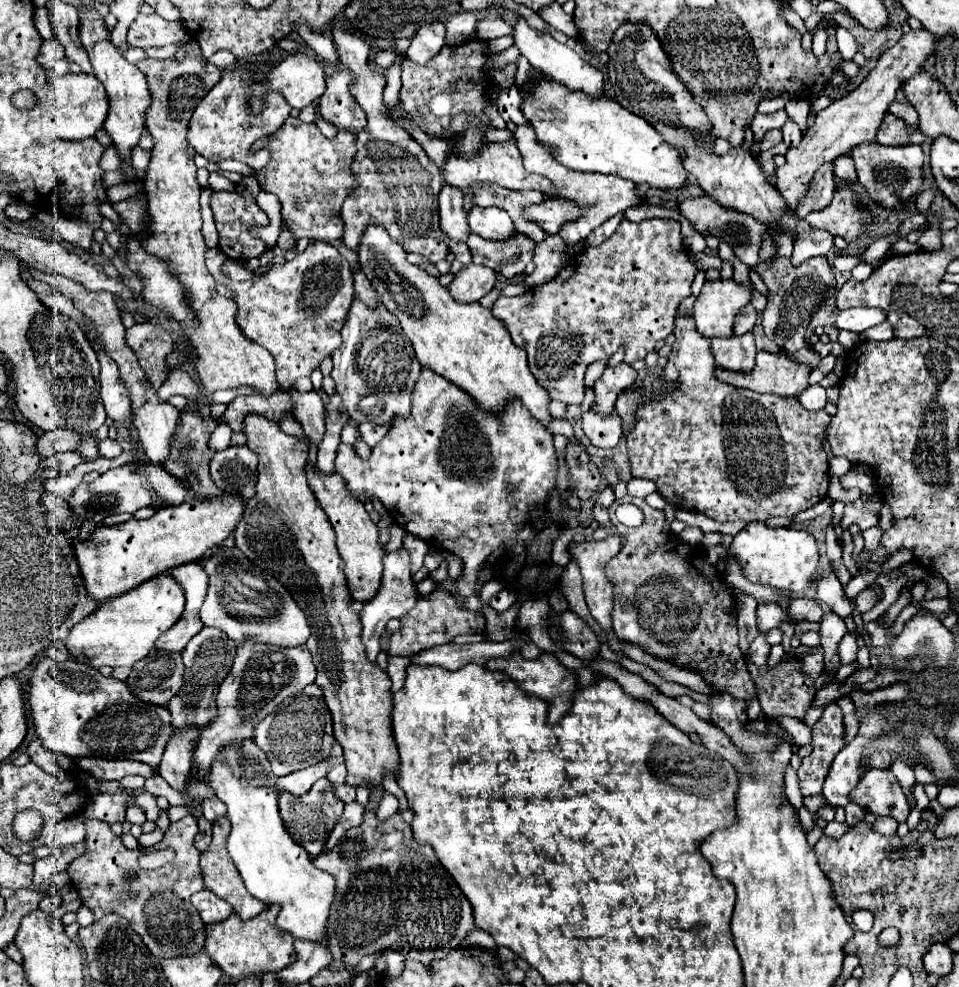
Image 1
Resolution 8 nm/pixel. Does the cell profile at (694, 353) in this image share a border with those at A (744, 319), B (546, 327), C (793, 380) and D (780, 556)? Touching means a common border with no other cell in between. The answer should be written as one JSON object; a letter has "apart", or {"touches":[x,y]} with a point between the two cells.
{"A":"apart","B":{"touches":[674,323]},"C":{"touches":[749,389]},"D":{"touches":[755,519]}}

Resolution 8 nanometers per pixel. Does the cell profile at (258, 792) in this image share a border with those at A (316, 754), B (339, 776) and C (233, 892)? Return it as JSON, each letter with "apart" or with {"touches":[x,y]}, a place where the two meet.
{"A":{"touches":[266,757]},"B":"apart","C":{"touches":[235,865]}}

